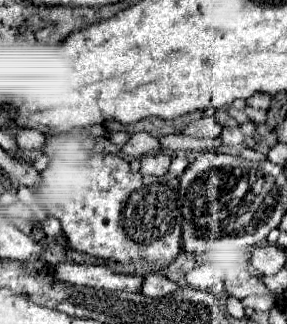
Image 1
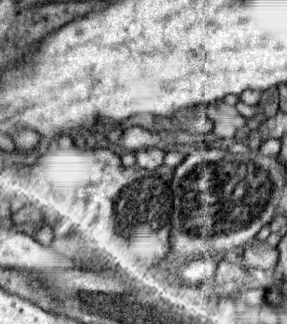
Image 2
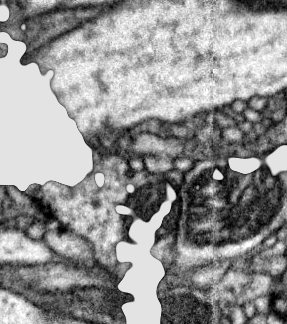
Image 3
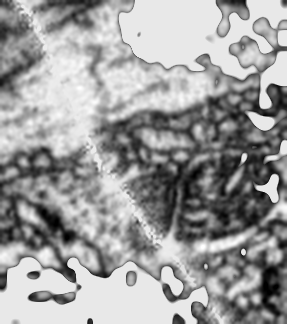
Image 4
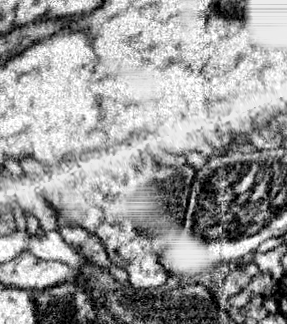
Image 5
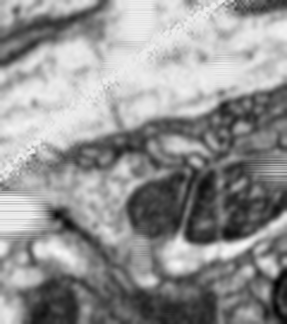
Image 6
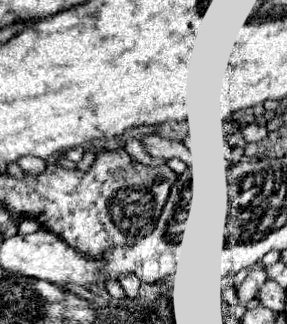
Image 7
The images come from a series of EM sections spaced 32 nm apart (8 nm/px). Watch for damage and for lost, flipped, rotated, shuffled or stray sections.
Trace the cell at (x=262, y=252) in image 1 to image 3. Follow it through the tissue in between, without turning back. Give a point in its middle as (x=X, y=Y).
(x=275, y=266)

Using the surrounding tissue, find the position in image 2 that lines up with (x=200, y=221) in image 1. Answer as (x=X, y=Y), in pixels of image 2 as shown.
(x=192, y=215)

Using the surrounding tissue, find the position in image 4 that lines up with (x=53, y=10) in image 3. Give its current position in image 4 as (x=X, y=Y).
(x=47, y=3)

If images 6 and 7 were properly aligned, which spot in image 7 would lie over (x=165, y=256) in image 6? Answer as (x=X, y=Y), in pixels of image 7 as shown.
(x=144, y=258)

